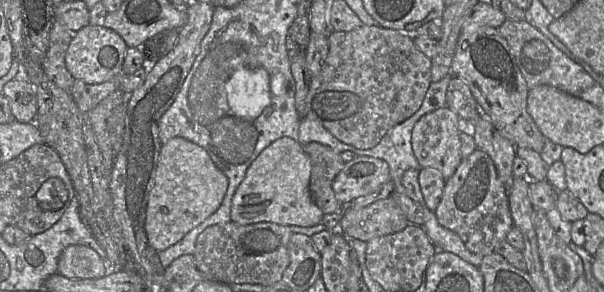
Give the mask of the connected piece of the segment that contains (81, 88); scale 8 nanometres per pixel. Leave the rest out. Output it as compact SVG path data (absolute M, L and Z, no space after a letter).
M120 74L101 84L87 84L74 80L70 94L81 113L88 113L114 91L120 89L122 80L129 75Z

